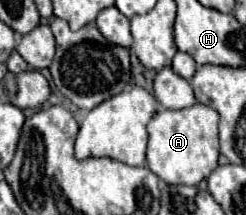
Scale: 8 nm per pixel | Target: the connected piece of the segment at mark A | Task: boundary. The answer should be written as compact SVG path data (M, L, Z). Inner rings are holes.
M196 103L186 109L158 109L148 123L148 167L168 185L198 185L218 167L218 113L202 103Z

